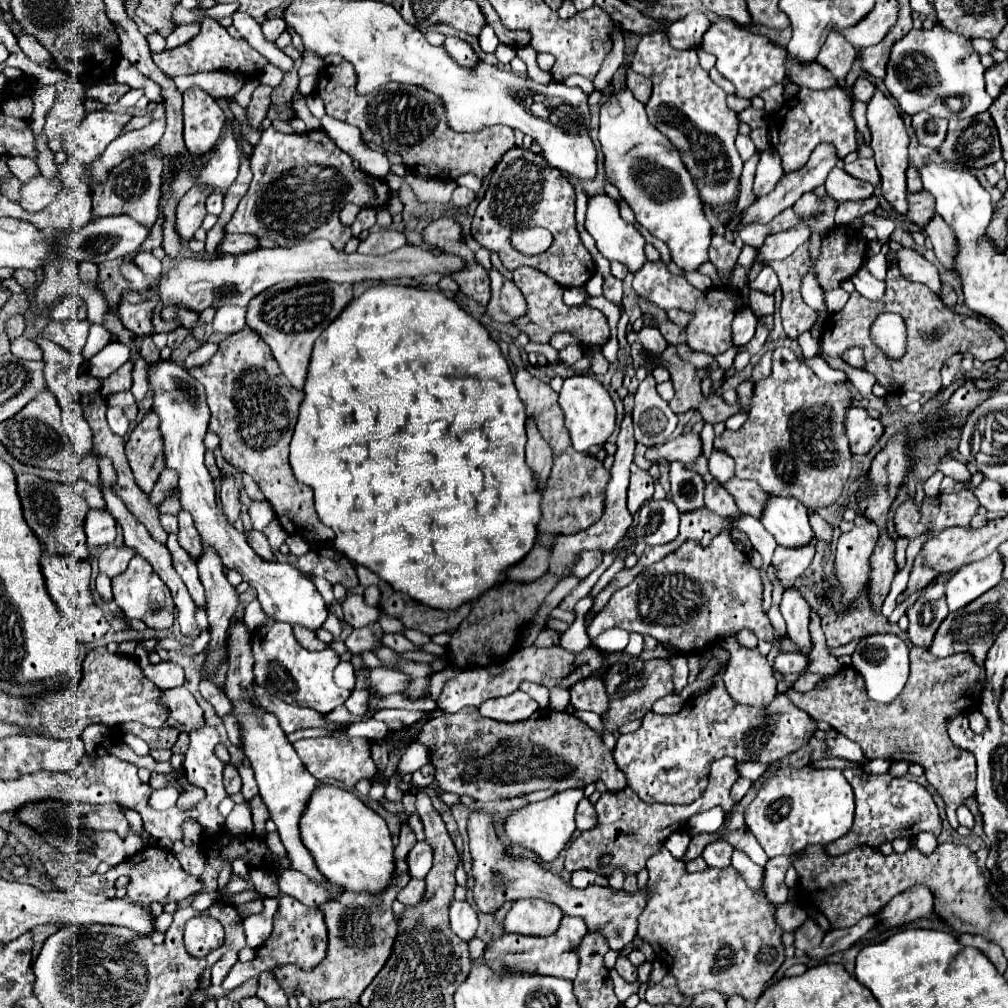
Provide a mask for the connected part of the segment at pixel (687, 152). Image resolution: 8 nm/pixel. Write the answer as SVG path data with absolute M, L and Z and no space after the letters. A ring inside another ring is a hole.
M660 32L642 36L632 60L632 70L652 80L652 96L646 102L648 120L680 152L686 170L700 190L700 198L714 210L720 224L724 224L736 212L738 180L744 164L734 148L738 118L736 112L726 106L726 92L700 68L696 48L674 50L668 46L666 34Z

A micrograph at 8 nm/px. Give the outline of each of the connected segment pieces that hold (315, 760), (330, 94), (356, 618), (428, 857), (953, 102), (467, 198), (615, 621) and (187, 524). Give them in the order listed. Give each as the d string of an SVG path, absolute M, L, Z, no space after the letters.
M366 738L352 740L350 744L338 744L336 740L296 740L294 748L308 772L320 782L330 778L336 782L344 782L348 788L352 788L360 778L372 778L376 774L376 766L370 760L370 748Z
M350 62L326 66L320 72L318 96L324 100L326 114L360 128L368 144L384 152L396 152L404 158L408 170L432 178L456 180L464 174L474 174L484 180L502 154L514 146L514 132L506 126L482 128L478 132L456 132L448 126L444 102L422 86L388 82L382 88L360 96L356 92L356 72Z
M350 594L344 602L342 602L342 610L344 610L344 618L348 624L352 624L354 628L366 626L374 620L378 620L380 610L372 608L364 602L364 596L360 594Z
M416 842L408 854L408 870L410 870L410 876L416 876L416 878L424 878L428 868L432 864L432 852L430 852L430 846L426 842Z
M942 26L932 30L910 30L892 48L884 84L906 114L928 112L938 118L972 118L992 104L984 88L984 66L968 38Z
M458 186L454 190L454 194L452 194L452 204L458 206L458 208L462 208L462 206L468 206L470 202L474 202L474 198L476 198L476 194L472 190L468 190L464 186Z
M728 534L716 536L708 546L688 540L646 568L632 584L616 590L586 632L590 640L608 628L646 632L678 654L696 654L712 648L722 634L748 628L780 652L800 652L788 634L782 638L776 636L774 626L762 610L762 592L762 584L748 584L748 556L728 540Z
M180 510L178 514L178 522L180 522L180 528L178 528L178 540L180 540L180 546L190 552L190 558L194 562L200 560L202 556L202 542L200 542L200 536L198 536L198 530L194 528L194 520L190 520L190 514Z

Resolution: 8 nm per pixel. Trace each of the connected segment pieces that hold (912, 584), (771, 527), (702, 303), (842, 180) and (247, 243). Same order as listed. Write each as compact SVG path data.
M918 554L916 562L914 562L914 570L910 572L910 580L908 580L906 592L914 592L914 590L926 586L926 584L928 584L930 580L934 580L934 578L936 578L934 572L930 572L928 568L922 568L922 556Z
M770 496L764 504L762 526L776 538L780 546L804 546L814 536L808 524L806 506L792 496Z
M658 260L658 262L646 262L638 272L634 272L632 288L638 294L648 296L648 300L652 300L662 310L678 308L678 310L692 314L692 320L686 326L686 344L690 348L718 356L732 346L730 324L732 324L736 312L740 310L740 306L744 304L744 300L742 300L740 292L736 288L732 288L730 284L712 286L708 290L698 290L692 284L688 284L688 280L684 276L670 274L668 266L662 260Z
M830 170L824 186L826 186L826 192L832 198L836 198L838 202L860 200L860 198L868 198L874 194L872 184L866 184L864 180L858 180L850 174L846 174L844 170Z
M226 234L222 238L222 242L218 244L218 248L224 254L238 254L238 252L250 252L254 248L258 248L258 240L256 236L250 234Z

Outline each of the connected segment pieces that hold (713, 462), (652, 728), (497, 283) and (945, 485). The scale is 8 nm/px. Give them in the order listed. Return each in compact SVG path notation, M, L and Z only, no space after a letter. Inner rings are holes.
M712 448L712 454L710 454L710 472L722 484L730 476L734 476L734 460L724 450Z
M716 646L714 658L696 679L712 677L710 688L704 694L692 698L692 702L686 702L678 714L646 712L644 720L636 719L618 728L624 736L620 736L614 748L614 760L626 774L628 786L642 800L664 804L686 804L696 800L706 788L708 768L714 760L732 756L738 762L760 758L760 762L772 764L806 746L810 734L816 730L814 720L790 704L784 694L778 694L776 700L766 708L746 708L736 704L722 680L728 660L728 650ZM629 732L632 734L626 734Z
M490 268L488 276L492 298L486 306L486 316L500 324L512 322L514 318L522 316L526 312L526 302L518 286L512 280L504 278L496 268Z
M944 478L942 480L942 486L940 486L940 494L952 494L952 492L960 492L962 488L968 488L968 486L964 486L964 482L956 482L956 480L952 480L952 478Z

